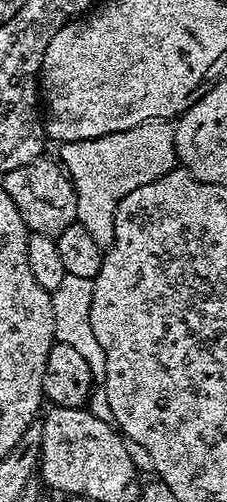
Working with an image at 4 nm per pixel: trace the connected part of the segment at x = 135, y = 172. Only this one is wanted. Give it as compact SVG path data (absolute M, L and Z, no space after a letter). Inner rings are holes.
M153 121L97 139L59 144L59 162L76 191L76 218L102 249L112 244L114 217L122 197L177 170L175 132L171 122Z

